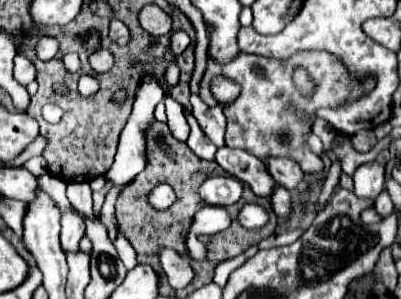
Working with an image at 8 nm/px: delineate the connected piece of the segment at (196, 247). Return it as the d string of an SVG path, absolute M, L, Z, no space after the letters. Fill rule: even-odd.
M189 235L189 237L187 237L187 253L189 253L191 259L201 261L201 259L207 257L207 245L201 243L195 235Z

